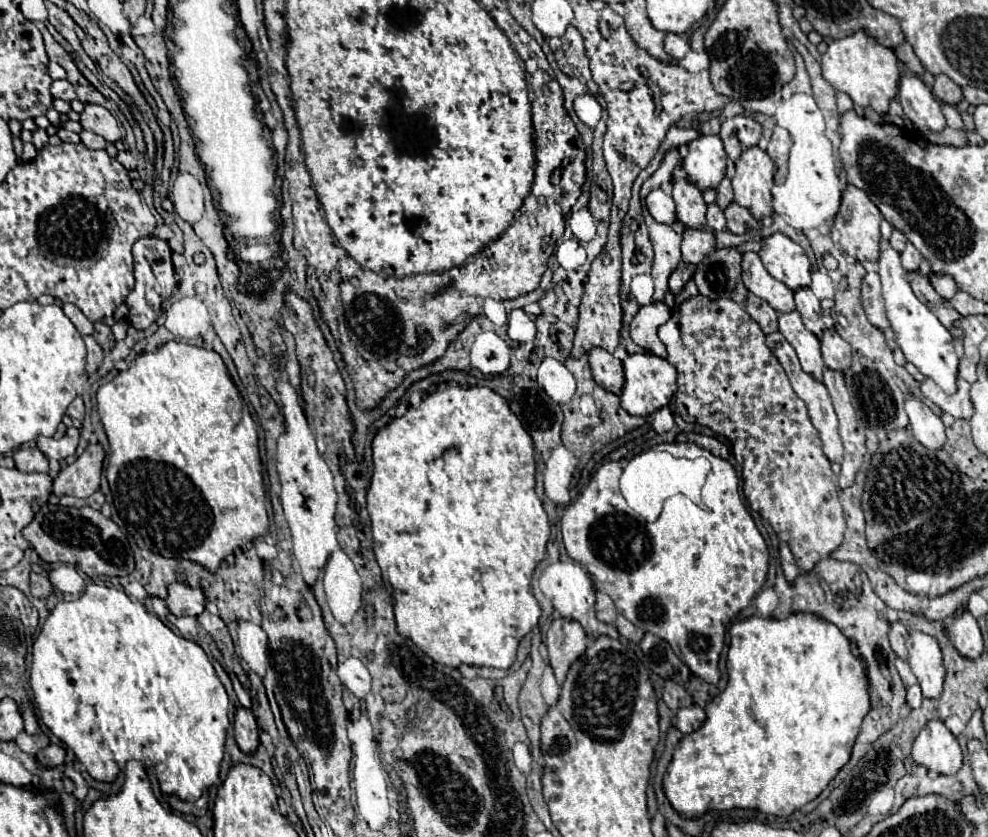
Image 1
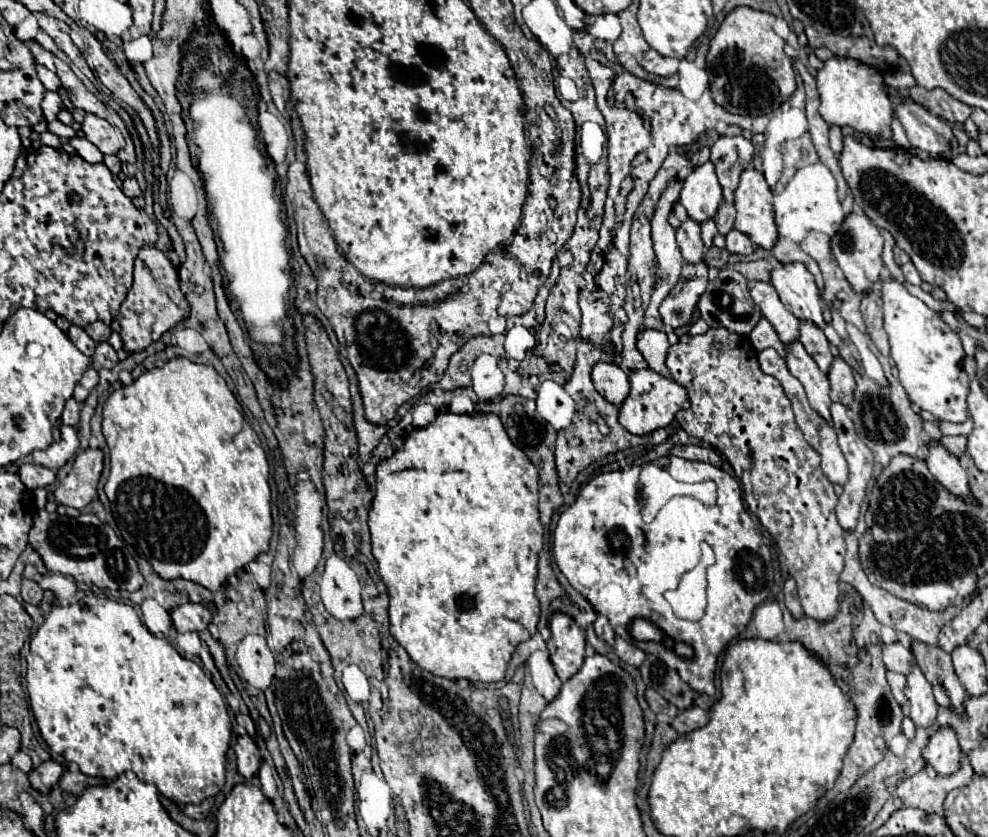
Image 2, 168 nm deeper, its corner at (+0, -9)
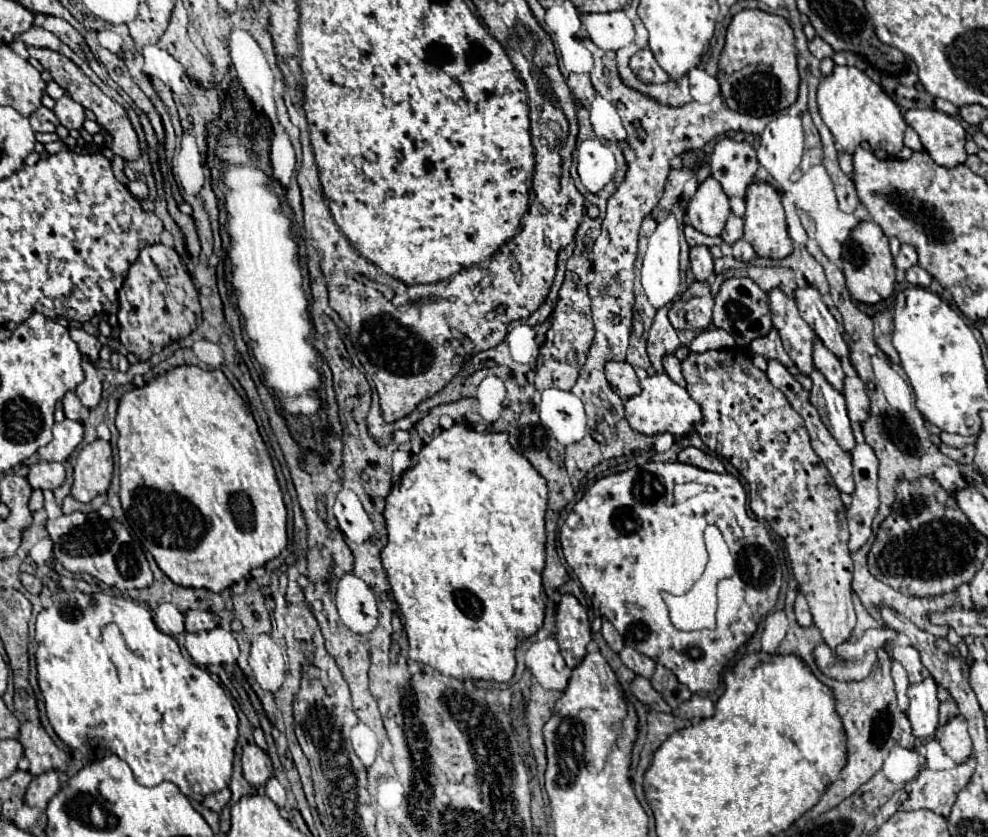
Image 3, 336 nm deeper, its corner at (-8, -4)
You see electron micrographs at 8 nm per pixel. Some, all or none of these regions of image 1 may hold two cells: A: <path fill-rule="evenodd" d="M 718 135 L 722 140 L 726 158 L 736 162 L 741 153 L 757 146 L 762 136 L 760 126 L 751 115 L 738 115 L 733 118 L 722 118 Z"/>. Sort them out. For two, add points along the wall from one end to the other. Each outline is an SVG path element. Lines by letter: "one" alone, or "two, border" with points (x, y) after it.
A: one

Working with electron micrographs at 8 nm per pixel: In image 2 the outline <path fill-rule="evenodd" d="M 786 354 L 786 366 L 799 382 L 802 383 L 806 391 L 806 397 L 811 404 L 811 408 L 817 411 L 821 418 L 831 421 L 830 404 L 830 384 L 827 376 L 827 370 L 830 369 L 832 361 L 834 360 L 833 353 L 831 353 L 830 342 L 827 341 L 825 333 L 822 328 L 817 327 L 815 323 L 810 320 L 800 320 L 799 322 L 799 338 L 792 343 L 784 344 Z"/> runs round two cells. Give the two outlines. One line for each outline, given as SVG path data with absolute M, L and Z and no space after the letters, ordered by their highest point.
M800 320L799 322L799 342L807 350L807 353L813 357L821 371L827 373L834 360L831 353L830 342L827 341L822 328L817 327L810 320Z
M799 340L785 343L784 349L786 366L805 388L806 397L809 404L811 404L811 408L817 411L821 418L831 421L830 404L832 400L830 398L830 384L827 373L819 369L813 357L807 353Z

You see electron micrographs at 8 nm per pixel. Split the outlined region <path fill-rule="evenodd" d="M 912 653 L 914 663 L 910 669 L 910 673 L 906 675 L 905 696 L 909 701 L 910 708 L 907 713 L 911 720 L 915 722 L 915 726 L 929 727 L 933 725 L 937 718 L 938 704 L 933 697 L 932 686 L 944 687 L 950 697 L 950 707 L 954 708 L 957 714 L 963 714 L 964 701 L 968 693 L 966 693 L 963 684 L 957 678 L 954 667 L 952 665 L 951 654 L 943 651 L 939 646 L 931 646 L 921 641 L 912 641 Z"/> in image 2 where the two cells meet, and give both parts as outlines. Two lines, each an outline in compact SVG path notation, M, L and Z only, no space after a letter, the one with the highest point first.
M917 640L912 641L912 653L922 675L925 675L932 686L944 687L951 700L950 707L962 715L968 693L955 674L951 654L939 646L931 646Z
M912 663L910 673L906 675L905 696L909 701L910 708L907 713L915 726L929 727L937 718L938 704L933 697L931 683L922 675L917 663Z

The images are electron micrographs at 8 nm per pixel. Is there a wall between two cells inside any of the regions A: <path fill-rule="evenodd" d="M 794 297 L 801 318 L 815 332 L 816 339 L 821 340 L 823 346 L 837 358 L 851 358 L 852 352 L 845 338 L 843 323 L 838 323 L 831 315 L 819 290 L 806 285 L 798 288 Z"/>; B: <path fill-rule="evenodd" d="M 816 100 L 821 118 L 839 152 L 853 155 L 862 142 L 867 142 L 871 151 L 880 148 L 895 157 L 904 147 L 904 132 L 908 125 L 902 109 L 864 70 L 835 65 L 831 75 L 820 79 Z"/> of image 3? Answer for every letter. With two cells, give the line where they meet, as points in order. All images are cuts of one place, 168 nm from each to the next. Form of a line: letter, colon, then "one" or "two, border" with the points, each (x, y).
A: one
B: one

